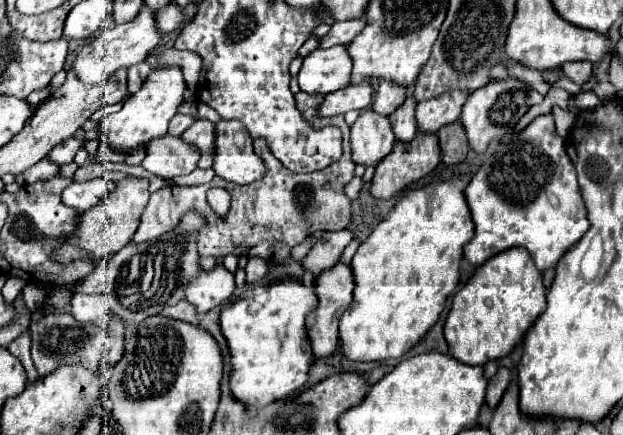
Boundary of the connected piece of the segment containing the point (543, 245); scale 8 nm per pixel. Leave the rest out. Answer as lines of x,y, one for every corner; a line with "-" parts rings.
552,113
536,117
520,133
494,139
490,143
488,157
482,161
480,169
472,175
470,183
466,185
464,197
474,221
474,237
464,247
464,259
476,267
506,249
524,247
532,255
536,267
544,271
548,267
554,267
570,249
570,245
578,243
580,237
588,231
586,207
576,181
576,171
566,153
564,139
554,129

